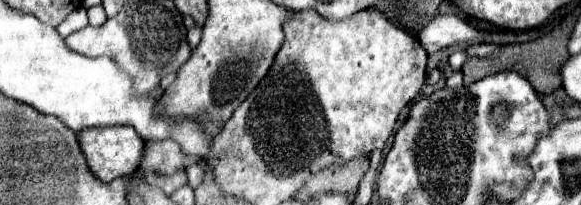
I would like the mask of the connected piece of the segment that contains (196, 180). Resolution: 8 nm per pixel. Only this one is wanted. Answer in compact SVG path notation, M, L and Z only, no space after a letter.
M195 163L195 165L189 165L187 167L187 179L189 179L189 185L195 189L201 181L203 181L203 167L199 165L199 163Z

